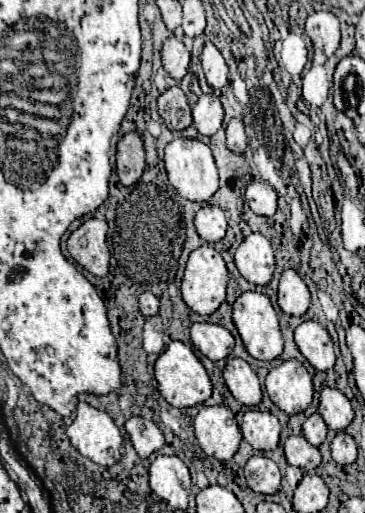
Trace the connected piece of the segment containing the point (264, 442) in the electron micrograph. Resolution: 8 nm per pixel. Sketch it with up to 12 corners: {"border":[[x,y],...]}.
{"border":[[250,409],[242,437],[258,451],[278,445],[280,423],[270,411]]}

